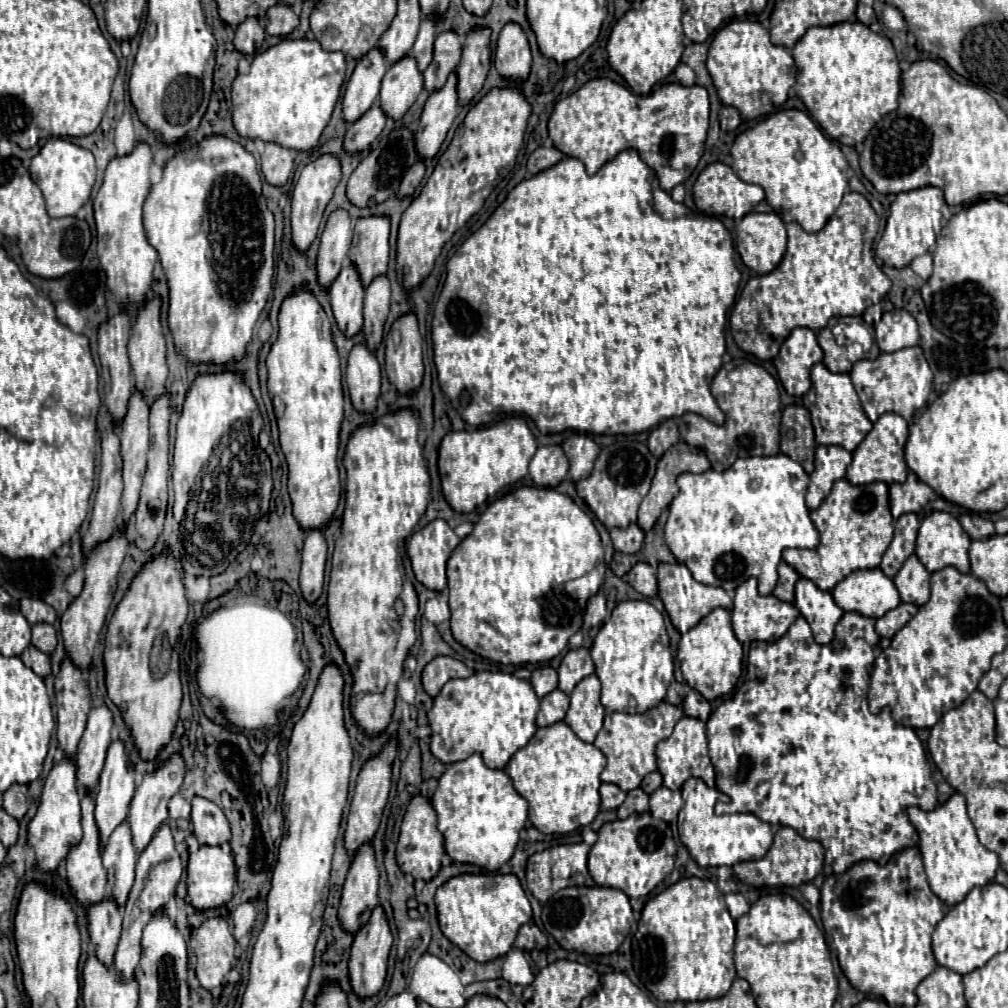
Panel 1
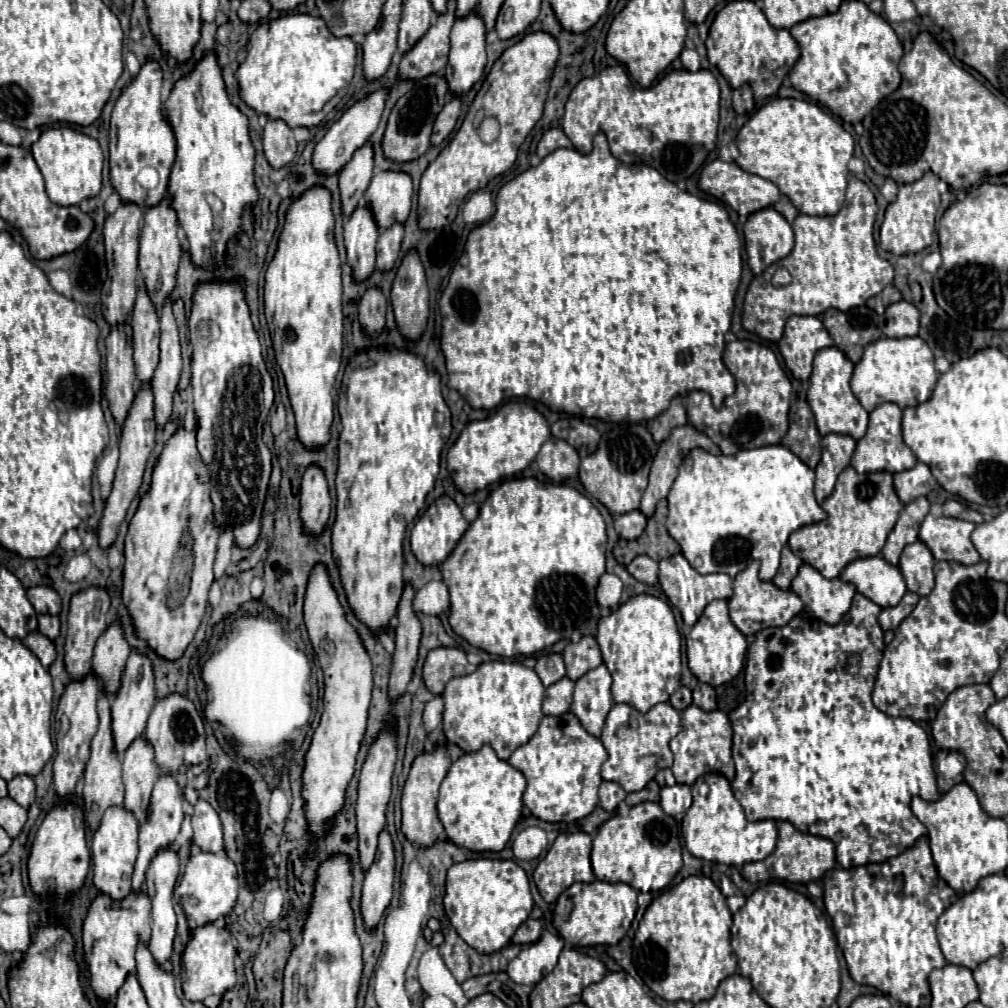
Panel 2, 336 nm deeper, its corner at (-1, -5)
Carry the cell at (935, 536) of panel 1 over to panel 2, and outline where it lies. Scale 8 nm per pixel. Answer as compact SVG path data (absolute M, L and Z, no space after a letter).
M928 514L920 526L918 538L930 548L936 560L948 560L970 566L980 562L980 554L970 542L972 530L972 522L948 516L934 518L932 514Z

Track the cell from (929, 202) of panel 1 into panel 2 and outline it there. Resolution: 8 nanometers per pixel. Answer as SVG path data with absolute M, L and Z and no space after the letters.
M926 172L912 184L904 184L896 200L886 208L886 218L880 226L880 246L896 256L902 256L908 252L922 252L933 244L936 241L934 220L941 204L941 196L947 191L948 185L932 172Z

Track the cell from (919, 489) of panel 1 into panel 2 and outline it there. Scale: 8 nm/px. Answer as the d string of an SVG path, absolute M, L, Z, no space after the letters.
M916 462L916 466L912 470L894 474L894 488L896 488L896 494L902 504L908 504L918 496L926 496L936 486L938 486L938 482L930 474L930 468L922 462Z

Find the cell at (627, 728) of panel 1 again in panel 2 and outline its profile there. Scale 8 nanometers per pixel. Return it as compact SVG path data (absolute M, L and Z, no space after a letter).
M668 702L656 704L646 714L628 704L614 704L606 716L602 728L602 744L608 752L608 760L602 764L602 778L620 784L626 792L642 790L658 770L672 766L672 752L668 742L680 732L680 712Z

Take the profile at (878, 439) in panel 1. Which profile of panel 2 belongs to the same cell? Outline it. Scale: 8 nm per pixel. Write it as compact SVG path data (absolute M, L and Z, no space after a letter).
M888 402L888 404L880 404L872 414L870 414L870 424L868 424L868 432L862 440L858 440L856 452L852 456L852 468L858 474L868 474L868 472L904 472L910 470L916 464L916 458L912 454L912 450L904 444L902 440L902 410Z

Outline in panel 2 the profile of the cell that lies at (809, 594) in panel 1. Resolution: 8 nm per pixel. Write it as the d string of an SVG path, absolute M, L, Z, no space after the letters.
M804 564L792 580L792 592L800 596L812 618L836 624L850 610L856 588L840 578L826 580L816 568Z

